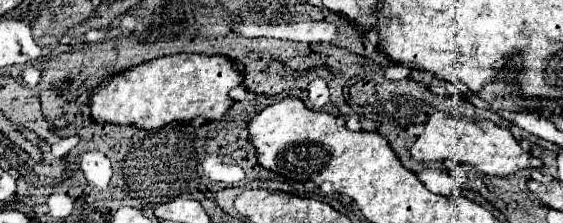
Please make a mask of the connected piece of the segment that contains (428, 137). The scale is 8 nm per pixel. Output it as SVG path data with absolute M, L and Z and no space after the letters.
M435 113L427 125L425 131L419 135L415 145L411 147L411 157L417 161L445 161L455 159L462 164L473 165L475 169L487 173L487 175L511 175L525 167L541 167L543 161L537 157L531 157L521 149L521 145L515 141L515 137L509 133L509 129L499 127L487 119L473 121L467 117L455 117L455 115L443 115Z

